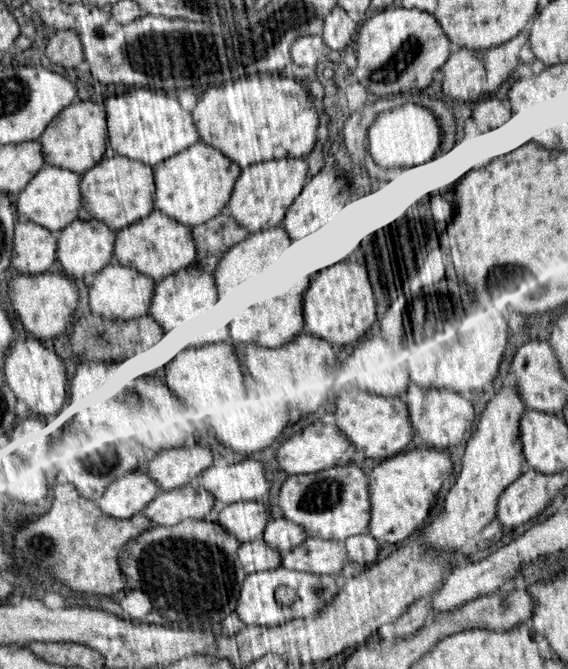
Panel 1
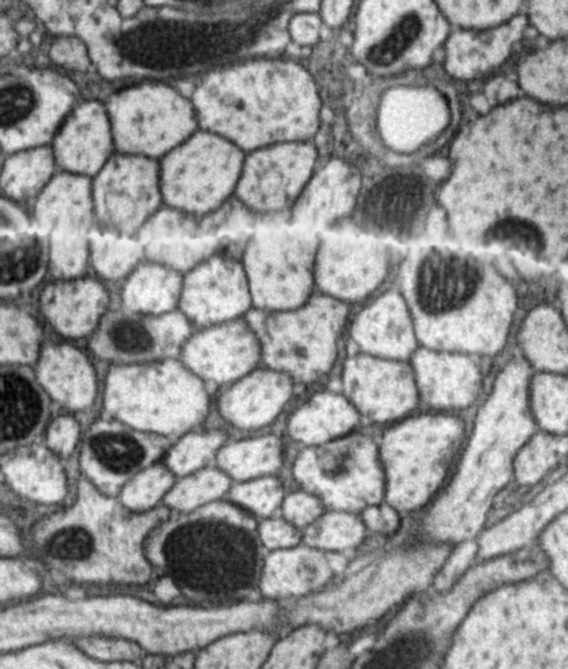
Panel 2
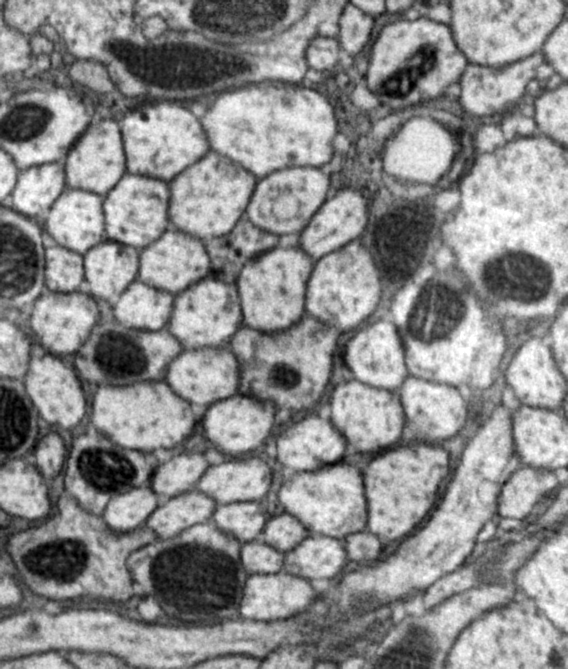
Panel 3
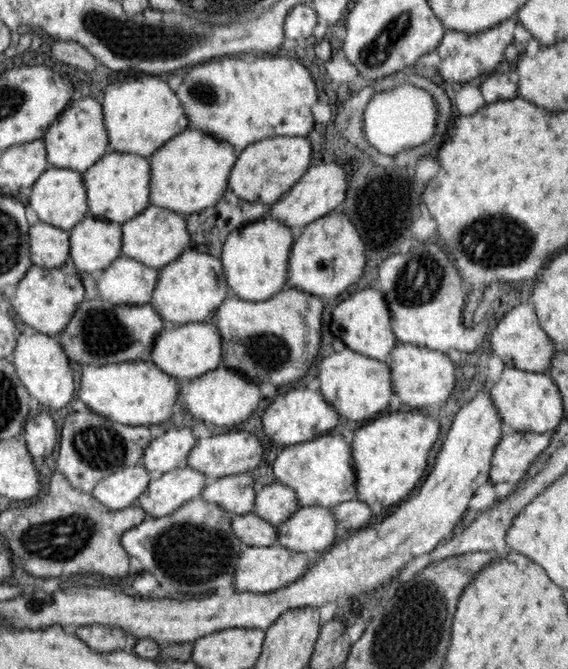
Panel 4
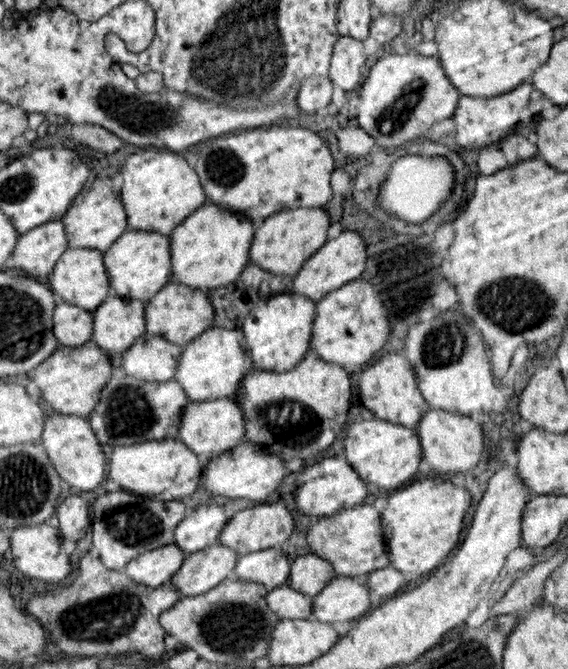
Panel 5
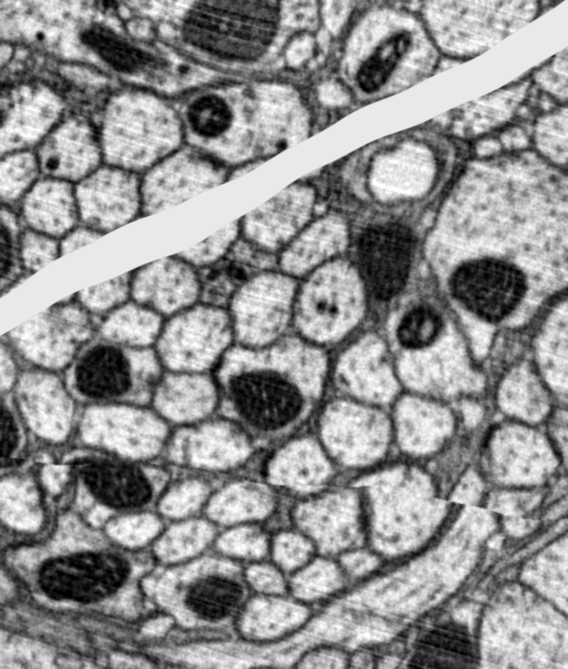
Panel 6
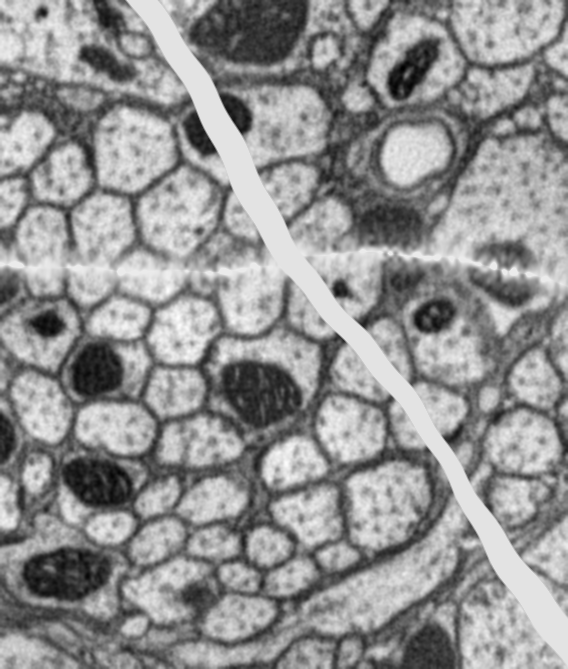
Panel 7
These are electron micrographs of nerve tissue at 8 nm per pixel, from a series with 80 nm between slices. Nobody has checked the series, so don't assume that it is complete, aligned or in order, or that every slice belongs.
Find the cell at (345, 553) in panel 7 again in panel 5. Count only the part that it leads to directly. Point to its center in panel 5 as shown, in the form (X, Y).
(387, 582)

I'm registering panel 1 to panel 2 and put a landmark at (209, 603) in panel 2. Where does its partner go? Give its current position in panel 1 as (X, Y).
(182, 624)

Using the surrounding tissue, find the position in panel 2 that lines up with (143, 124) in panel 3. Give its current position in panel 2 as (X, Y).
(126, 106)

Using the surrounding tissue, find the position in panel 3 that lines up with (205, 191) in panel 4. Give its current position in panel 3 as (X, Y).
(220, 219)

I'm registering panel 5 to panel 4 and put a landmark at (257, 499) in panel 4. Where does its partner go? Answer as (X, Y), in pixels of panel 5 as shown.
(294, 569)

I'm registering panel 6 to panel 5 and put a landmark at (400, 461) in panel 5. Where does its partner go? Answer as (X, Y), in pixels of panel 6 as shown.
(375, 441)

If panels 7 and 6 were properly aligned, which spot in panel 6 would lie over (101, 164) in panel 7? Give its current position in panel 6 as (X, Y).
(104, 142)

